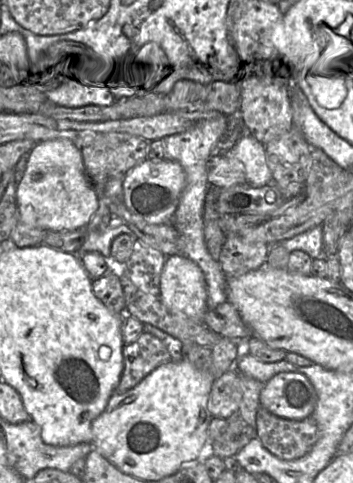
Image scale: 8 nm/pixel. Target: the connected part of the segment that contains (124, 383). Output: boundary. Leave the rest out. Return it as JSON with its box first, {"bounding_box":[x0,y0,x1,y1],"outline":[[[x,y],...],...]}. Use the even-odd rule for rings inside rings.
{"bounding_box":[116,332,171,392],"outline":[[[142,332],[139,338],[123,348],[124,369],[116,388],[125,392],[139,384],[160,365],[171,360],[171,355],[161,339],[149,332]]]}

